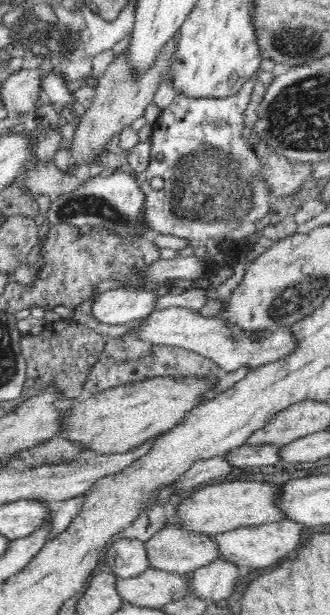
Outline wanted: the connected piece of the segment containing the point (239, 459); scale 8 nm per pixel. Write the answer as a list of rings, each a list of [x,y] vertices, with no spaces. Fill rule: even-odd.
[[[242,445],[226,453],[230,468],[250,469],[272,466],[281,460],[281,447],[278,445]]]

